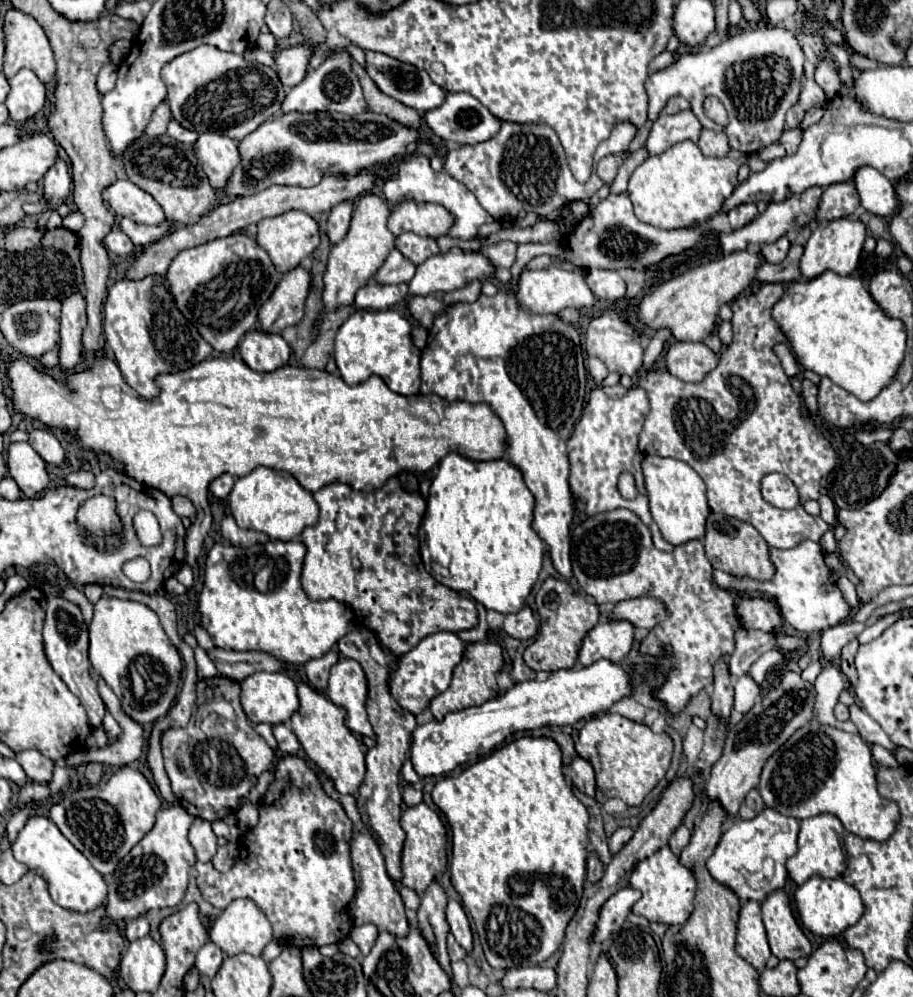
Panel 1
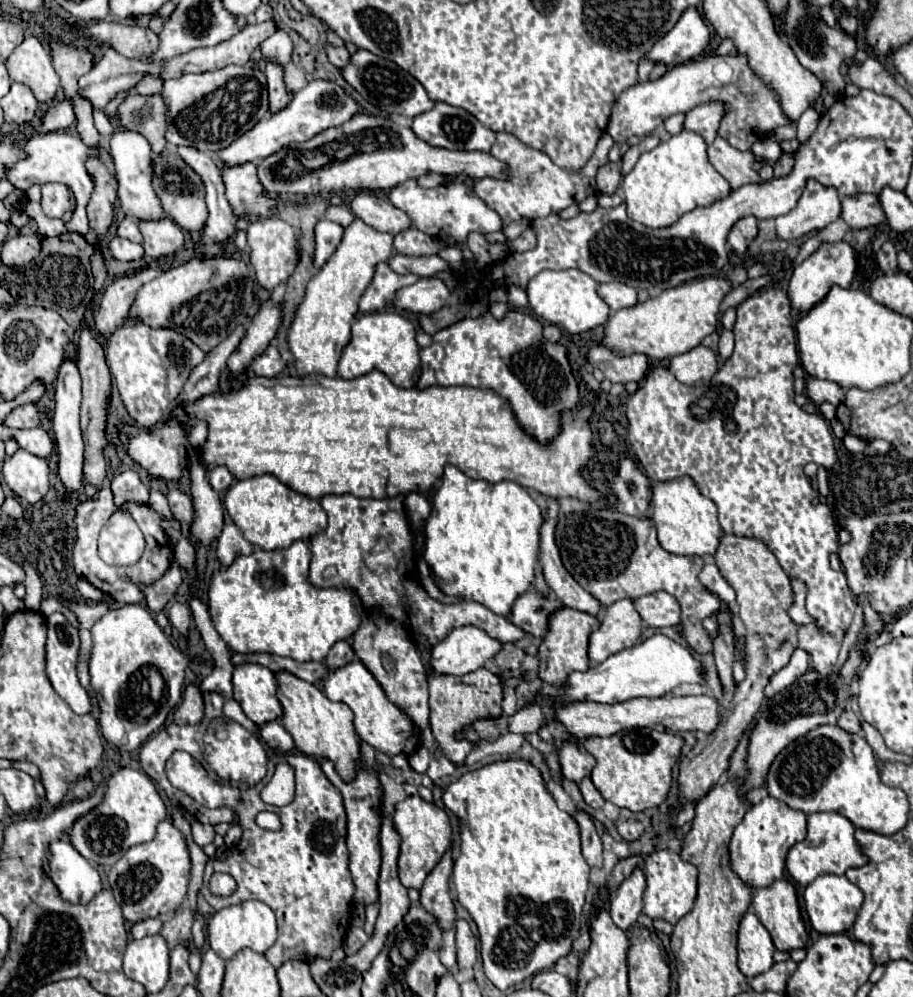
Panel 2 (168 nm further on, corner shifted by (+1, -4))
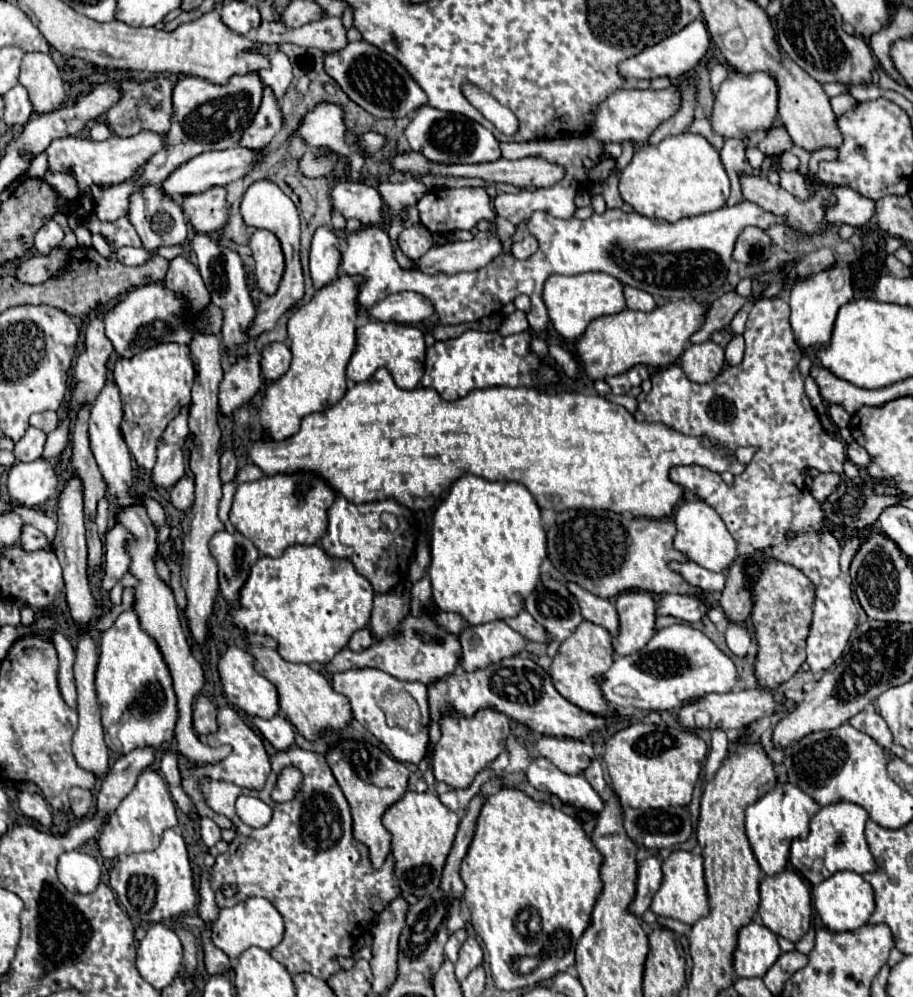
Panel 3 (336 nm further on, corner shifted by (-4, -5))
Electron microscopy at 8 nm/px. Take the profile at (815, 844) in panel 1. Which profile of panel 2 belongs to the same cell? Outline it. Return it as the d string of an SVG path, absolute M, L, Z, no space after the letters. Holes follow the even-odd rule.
M838 812L808 814L808 836L802 842L796 842L786 856L786 868L790 876L798 884L808 886L820 874L844 874L850 868L868 864L870 860L862 854L862 848L854 838L854 830L854 824Z

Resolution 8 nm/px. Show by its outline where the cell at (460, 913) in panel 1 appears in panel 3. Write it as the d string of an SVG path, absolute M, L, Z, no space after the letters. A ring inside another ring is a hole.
M467 937L459 951L459 961L455 963L455 975L459 981L463 981L473 969L477 969L483 961L483 951L475 937Z

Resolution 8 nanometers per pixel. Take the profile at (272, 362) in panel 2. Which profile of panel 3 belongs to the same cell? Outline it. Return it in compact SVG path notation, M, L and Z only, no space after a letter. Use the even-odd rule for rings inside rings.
M271 343L261 351L261 369L267 381L277 381L287 373L291 363L291 351L285 343Z

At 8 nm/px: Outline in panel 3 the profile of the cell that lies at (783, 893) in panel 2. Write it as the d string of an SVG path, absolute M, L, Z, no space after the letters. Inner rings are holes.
M783 871L771 877L763 877L759 893L759 917L763 925L769 927L775 935L797 943L811 929L811 893L795 871Z

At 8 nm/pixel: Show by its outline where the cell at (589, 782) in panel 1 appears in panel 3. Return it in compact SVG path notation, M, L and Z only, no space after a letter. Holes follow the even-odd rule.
M541 737L537 743L539 755L547 757L563 773L583 773L595 759L593 745L567 737Z

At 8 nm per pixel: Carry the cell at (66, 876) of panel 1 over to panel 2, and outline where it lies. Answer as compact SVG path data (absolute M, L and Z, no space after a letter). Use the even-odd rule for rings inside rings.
M68 840L54 842L50 846L50 854L50 874L64 900L86 904L86 900L92 900L102 890L96 868Z

